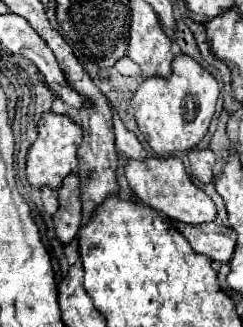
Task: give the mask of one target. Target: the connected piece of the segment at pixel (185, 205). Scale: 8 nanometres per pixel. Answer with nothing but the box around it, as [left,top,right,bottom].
[126,157,218,225]

